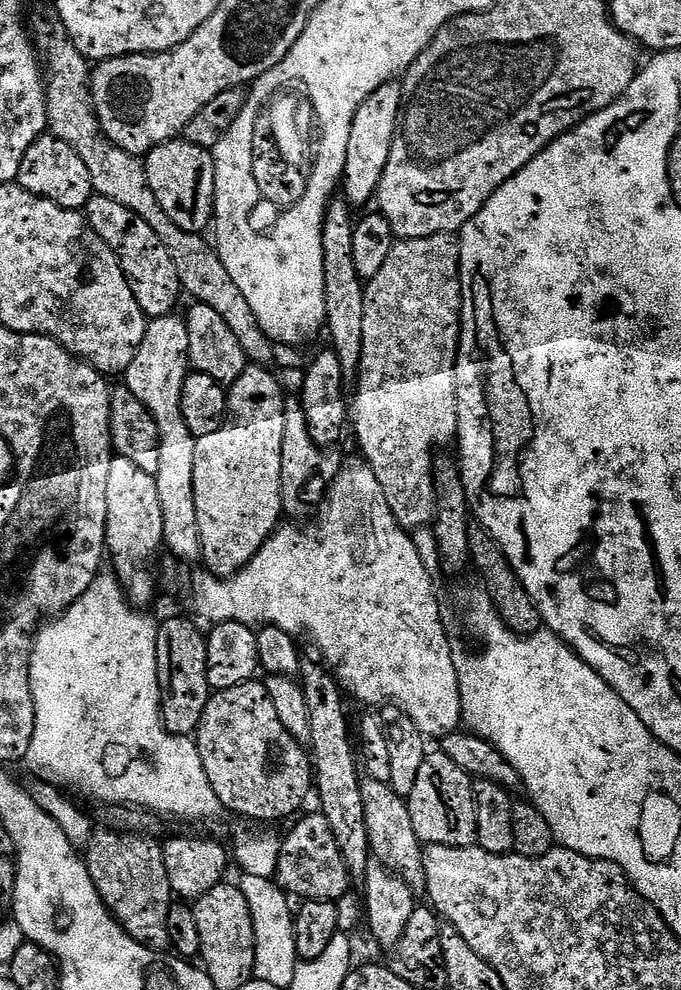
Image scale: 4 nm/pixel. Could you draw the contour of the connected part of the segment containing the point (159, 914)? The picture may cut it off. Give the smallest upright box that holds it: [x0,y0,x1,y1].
[87,827,174,949]

